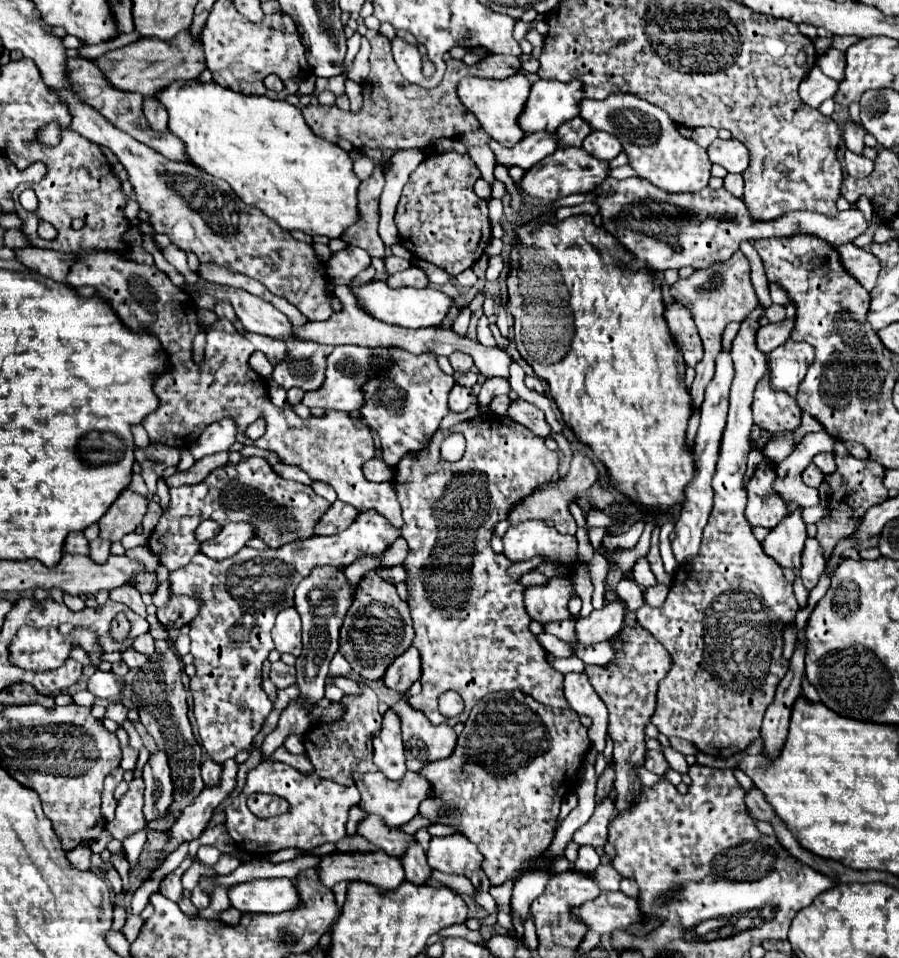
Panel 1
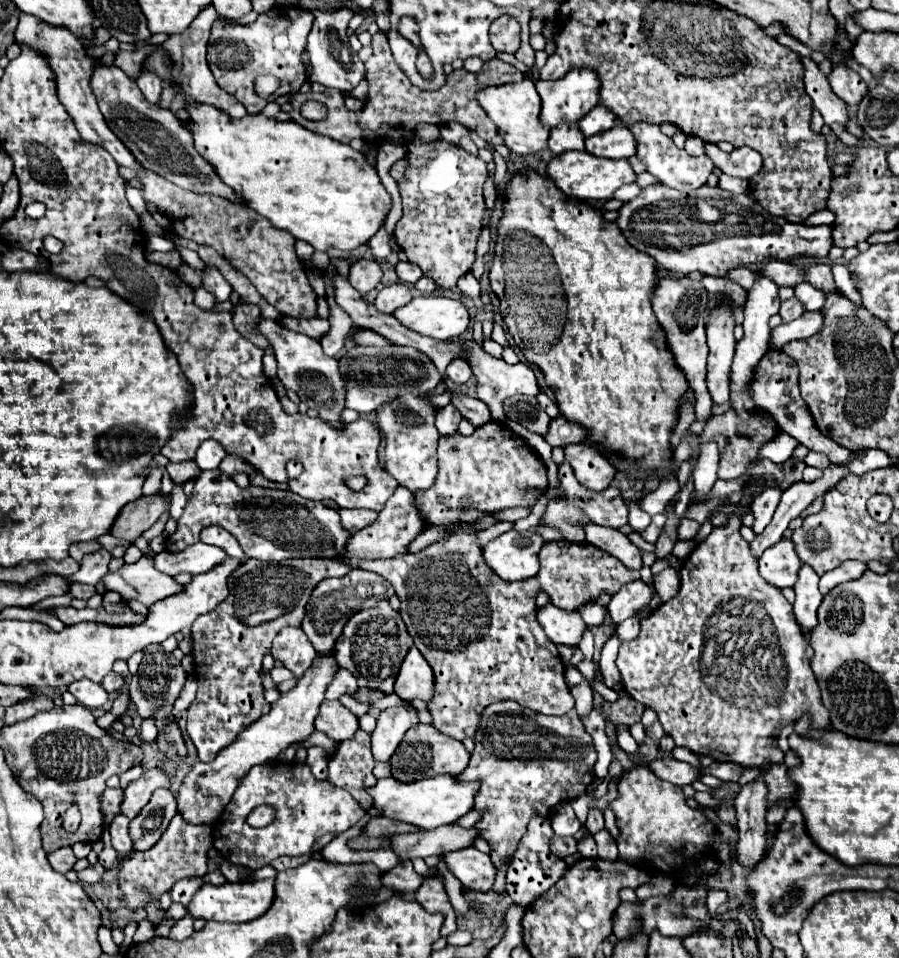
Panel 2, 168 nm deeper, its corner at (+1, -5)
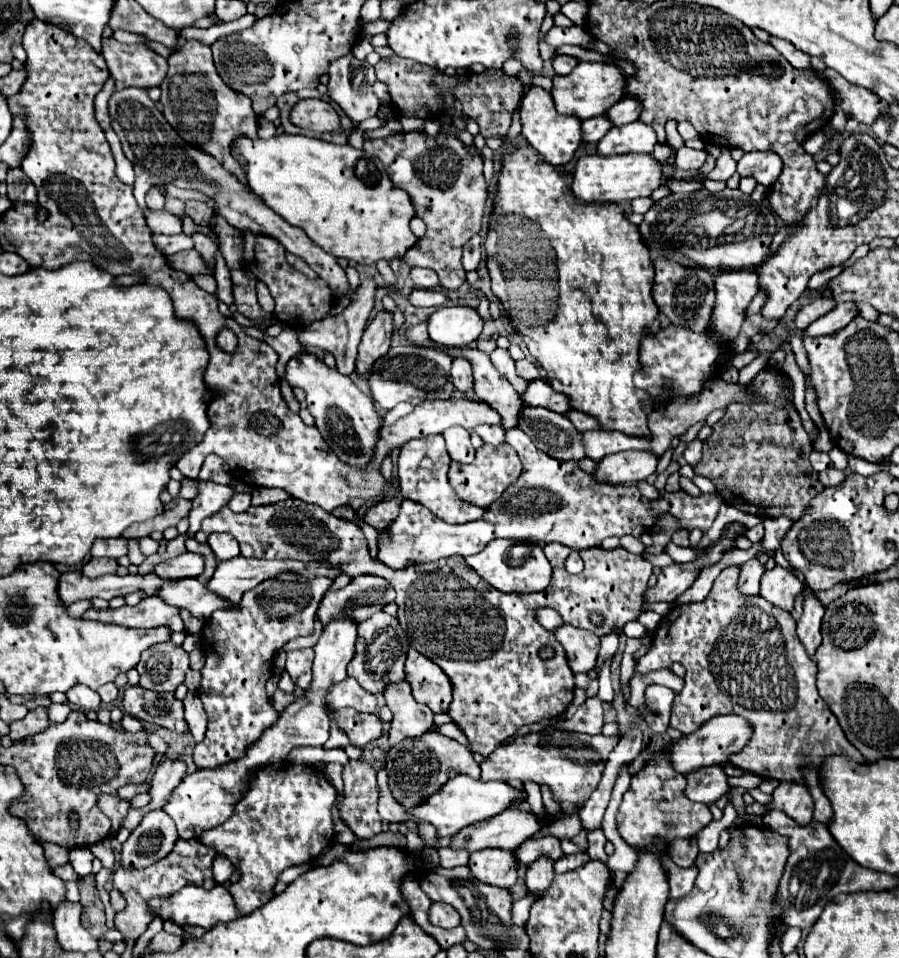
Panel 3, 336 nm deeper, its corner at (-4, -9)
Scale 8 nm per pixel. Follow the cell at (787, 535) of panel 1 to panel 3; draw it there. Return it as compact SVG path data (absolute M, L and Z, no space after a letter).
M775 566L771 570L765 570L761 578L761 596L767 598L771 604L791 610L795 596L803 590L803 582L795 576L793 570L787 570L783 566Z

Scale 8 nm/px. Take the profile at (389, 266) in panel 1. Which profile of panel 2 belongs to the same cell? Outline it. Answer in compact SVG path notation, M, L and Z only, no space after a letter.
M409 261L398 262L396 272L398 272L400 280L405 283L414 284L416 283L416 280L422 278L422 270L420 270L420 266L416 266L416 264Z

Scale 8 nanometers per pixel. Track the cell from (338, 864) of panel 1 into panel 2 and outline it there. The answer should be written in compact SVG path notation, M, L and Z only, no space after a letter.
M400 862L394 870L382 874L382 884L400 892L400 894L414 894L414 890L418 890L418 886L422 884L422 878L432 878L438 876L436 868L430 868L426 874L418 874L412 868L412 862Z

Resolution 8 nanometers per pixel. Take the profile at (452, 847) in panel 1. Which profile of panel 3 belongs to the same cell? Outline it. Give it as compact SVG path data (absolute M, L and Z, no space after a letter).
M479 850L469 856L469 870L477 880L499 888L509 888L517 880L517 860L509 850Z

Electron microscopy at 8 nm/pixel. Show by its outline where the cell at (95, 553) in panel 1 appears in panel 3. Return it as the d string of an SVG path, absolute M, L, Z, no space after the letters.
M91 558L81 568L81 572L87 578L99 578L105 574L115 574L115 570L117 570L117 560L111 560L111 558Z

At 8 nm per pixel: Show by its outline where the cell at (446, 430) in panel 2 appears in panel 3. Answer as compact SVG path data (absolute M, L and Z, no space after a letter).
M453 426L451 430L443 432L443 438L447 442L447 452L451 460L469 464L475 458L475 448L469 442L469 432L461 426Z

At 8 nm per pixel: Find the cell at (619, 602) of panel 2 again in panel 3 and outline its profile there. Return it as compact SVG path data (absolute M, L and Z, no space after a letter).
M731 524L731 530L727 534L723 534L721 542L715 542L709 546L707 556L701 556L689 564L671 564L671 566L663 568L657 584L649 586L645 590L643 604L655 604L655 602L669 602L671 604L679 594L683 594L693 584L693 580L697 578L701 568L717 562L725 550L735 548L733 538L737 534L743 534L743 530L737 524Z

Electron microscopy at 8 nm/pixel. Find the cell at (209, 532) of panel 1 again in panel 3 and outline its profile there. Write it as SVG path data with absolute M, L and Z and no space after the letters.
M211 534L209 546L217 560L229 560L239 556L239 544L235 542L235 538L231 538L231 534Z

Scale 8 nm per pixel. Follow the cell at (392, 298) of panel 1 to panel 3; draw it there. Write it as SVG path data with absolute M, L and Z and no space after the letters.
M445 306L427 316L427 330L435 344L447 348L463 348L481 334L483 320L469 306Z

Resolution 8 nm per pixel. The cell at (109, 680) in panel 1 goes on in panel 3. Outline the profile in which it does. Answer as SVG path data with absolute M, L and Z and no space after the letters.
M73 686L69 692L67 692L67 698L69 698L69 704L83 710L83 712L91 712L91 710L99 710L101 708L101 698L95 690L91 690L89 686Z

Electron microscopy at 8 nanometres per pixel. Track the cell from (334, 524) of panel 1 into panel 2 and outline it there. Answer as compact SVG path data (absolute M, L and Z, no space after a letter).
M340 510L340 518L342 518L342 526L348 532L358 532L364 526L372 524L378 518L378 512L374 510Z

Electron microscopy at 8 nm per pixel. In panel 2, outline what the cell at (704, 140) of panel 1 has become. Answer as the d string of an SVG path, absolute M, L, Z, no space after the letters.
M688 136L684 150L686 150L690 156L700 156L700 154L704 154L704 142L702 142L700 138L696 138L696 136Z

